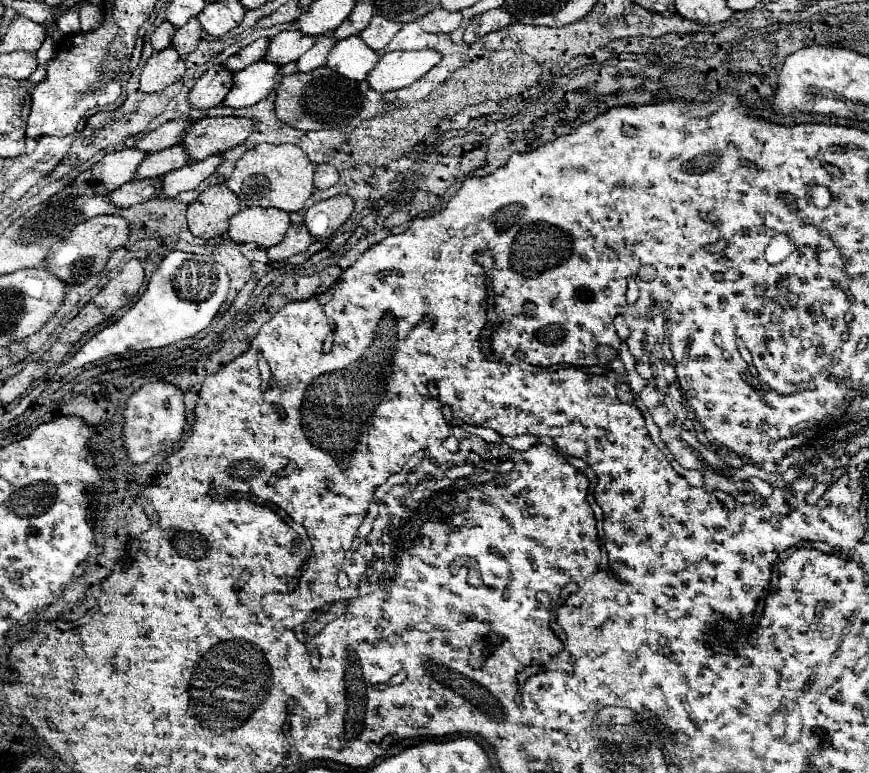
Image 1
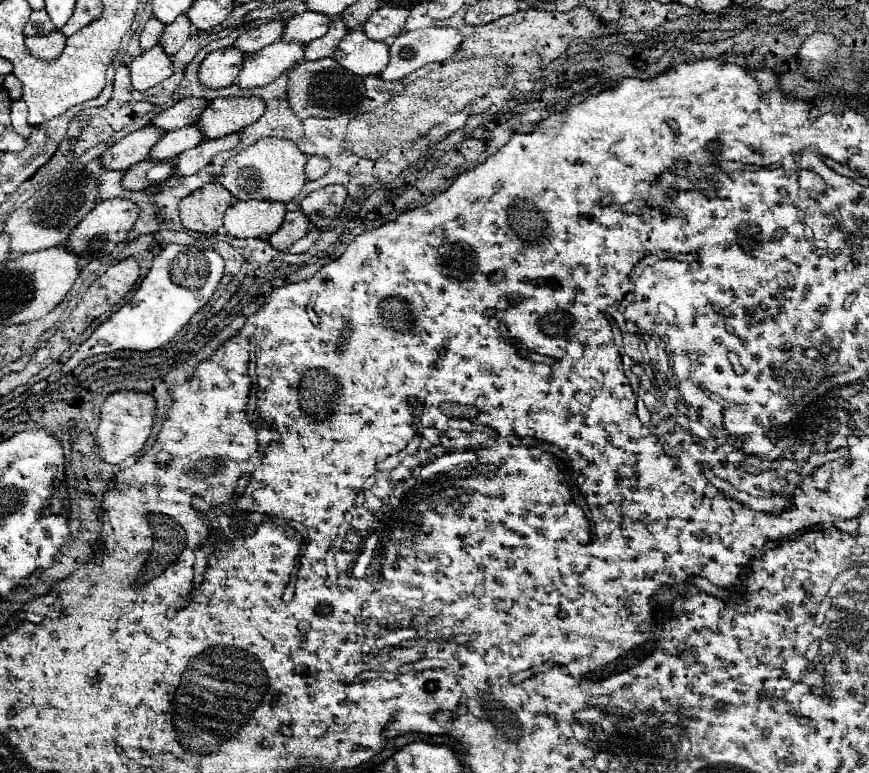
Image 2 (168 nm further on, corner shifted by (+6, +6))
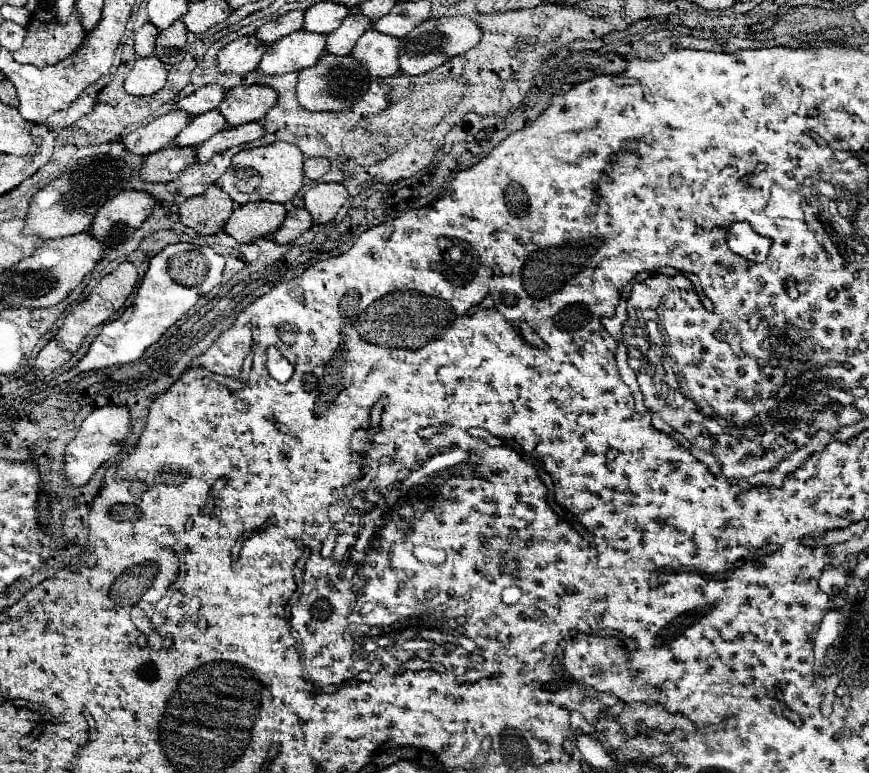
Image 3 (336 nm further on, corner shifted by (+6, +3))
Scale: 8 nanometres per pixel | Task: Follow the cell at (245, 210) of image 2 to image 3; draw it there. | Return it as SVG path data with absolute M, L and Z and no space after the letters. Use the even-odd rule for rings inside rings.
M248 202L238 206L228 218L224 232L234 240L246 244L250 240L274 234L278 226L282 226L286 210L282 204L272 202Z

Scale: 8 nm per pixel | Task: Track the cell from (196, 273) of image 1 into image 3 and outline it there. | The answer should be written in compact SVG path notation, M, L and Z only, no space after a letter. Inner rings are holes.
M196 244L166 246L162 252L158 252L150 260L150 268L148 268L138 292L136 292L132 306L126 308L126 312L118 320L104 324L102 332L90 344L86 356L70 370L70 374L80 374L80 372L88 372L88 370L94 370L94 368L104 368L104 366L114 366L114 364L120 364L120 362L136 362L146 352L148 346L158 342L160 336L170 326L174 326L198 302L200 296L208 294L214 286L218 286L222 282L222 272L224 272L224 258L208 246L196 246Z

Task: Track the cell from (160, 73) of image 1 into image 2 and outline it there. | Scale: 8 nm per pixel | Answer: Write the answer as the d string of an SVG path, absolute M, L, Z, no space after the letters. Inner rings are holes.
M160 45L144 51L130 65L130 79L136 91L146 91L168 79L172 73L174 73L172 61L168 59Z

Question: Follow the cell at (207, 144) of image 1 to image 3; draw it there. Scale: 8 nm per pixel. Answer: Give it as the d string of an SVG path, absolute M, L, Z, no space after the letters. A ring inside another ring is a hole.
M270 86L232 88L224 94L218 112L224 116L228 128L248 122L258 122L276 104L276 92Z

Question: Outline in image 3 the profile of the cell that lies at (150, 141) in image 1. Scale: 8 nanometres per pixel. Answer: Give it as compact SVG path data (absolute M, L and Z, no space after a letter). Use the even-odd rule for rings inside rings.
M204 86L198 92L178 100L176 110L186 112L188 116L198 116L198 114L206 114L210 110L216 110L218 104L224 98L224 88L220 86Z

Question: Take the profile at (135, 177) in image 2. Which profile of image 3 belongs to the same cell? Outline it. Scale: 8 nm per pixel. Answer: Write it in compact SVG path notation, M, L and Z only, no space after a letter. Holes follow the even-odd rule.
M166 146L144 158L140 180L142 182L170 182L196 160L196 148Z

